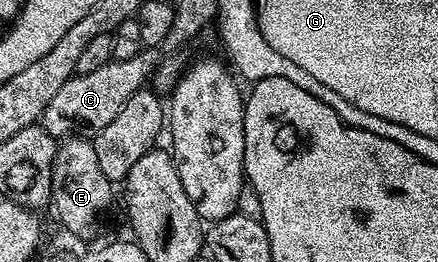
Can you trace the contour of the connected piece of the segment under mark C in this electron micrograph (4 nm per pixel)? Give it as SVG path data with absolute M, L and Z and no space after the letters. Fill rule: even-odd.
M143 48L137 56L129 56L129 60L112 60L101 68L93 68L93 72L88 74L76 74L58 90L53 100L49 100L41 119L43 129L53 139L66 140L78 131L75 130L78 126L88 126L91 132L105 128L105 124L109 124L109 120L113 120L113 116L125 108L125 100L144 89L149 73L160 66L159 53L155 48Z

